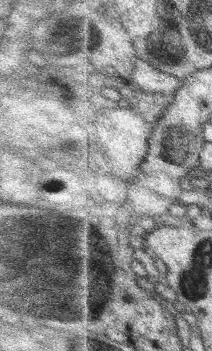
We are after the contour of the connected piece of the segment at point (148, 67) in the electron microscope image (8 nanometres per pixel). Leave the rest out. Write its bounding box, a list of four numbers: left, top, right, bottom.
[131,61,184,97]

